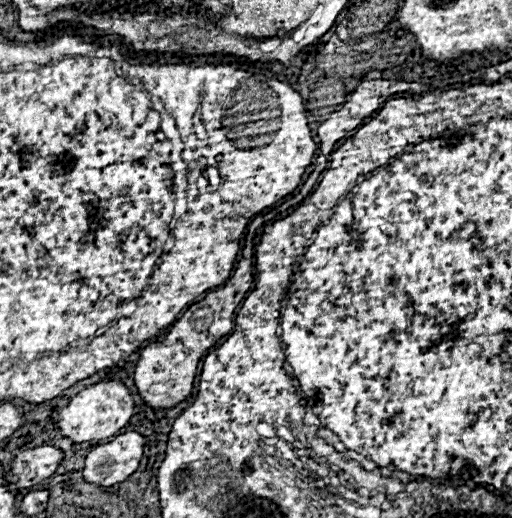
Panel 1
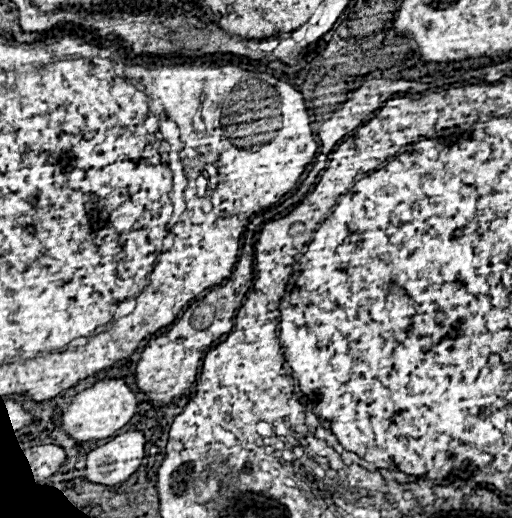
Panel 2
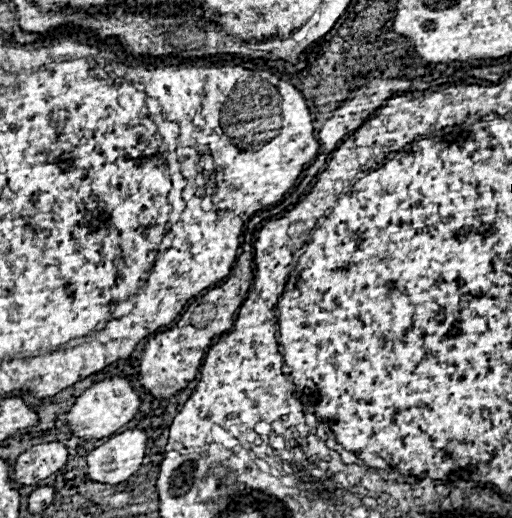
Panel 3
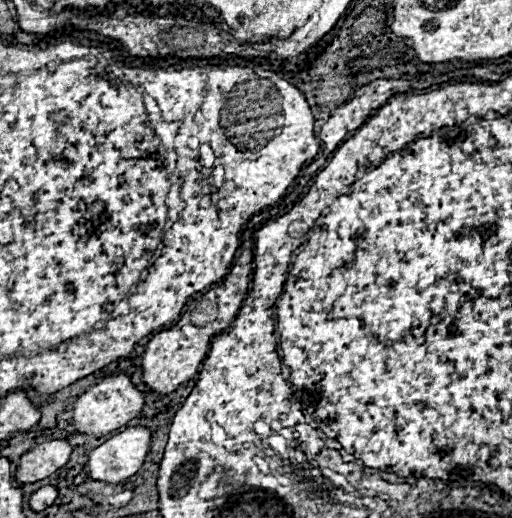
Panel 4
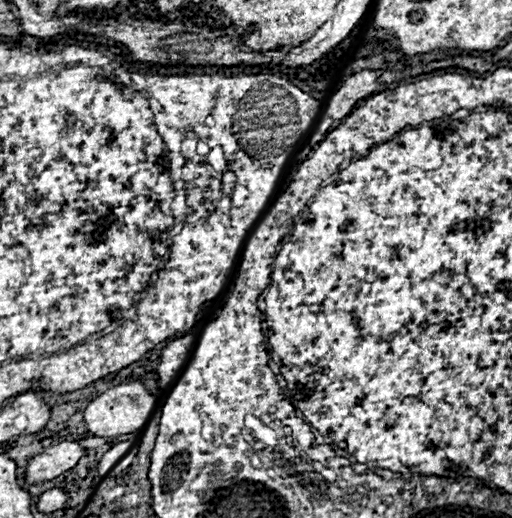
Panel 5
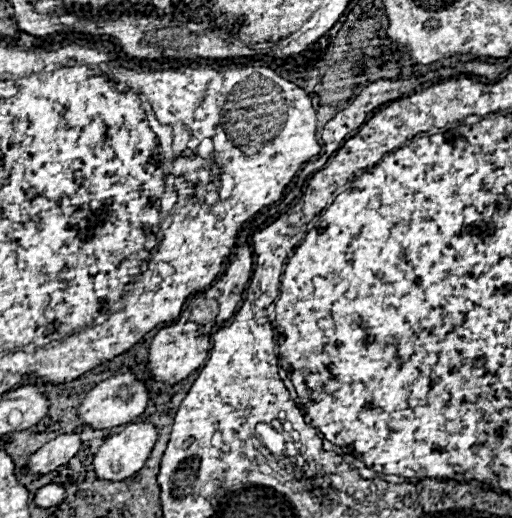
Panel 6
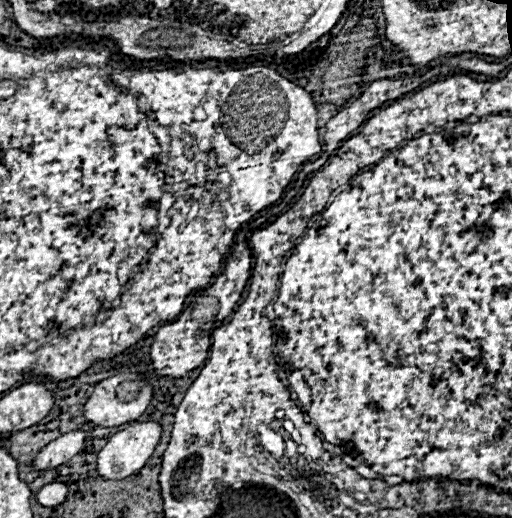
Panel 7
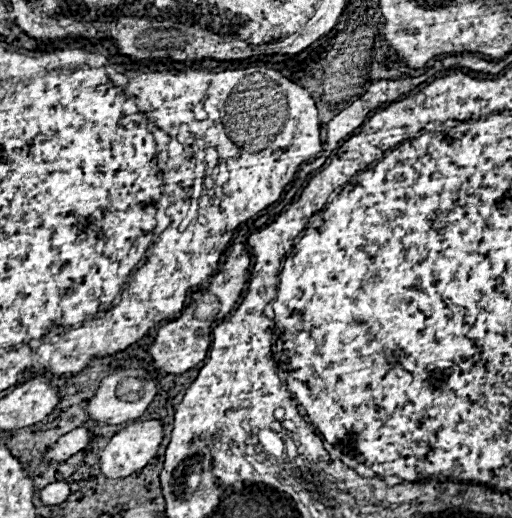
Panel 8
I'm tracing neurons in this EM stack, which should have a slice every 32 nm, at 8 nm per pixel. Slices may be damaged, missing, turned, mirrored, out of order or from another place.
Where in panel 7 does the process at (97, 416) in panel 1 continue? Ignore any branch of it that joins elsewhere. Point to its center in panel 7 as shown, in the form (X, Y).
(102, 408)

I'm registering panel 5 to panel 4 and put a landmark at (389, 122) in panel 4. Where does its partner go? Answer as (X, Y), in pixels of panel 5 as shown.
(376, 113)

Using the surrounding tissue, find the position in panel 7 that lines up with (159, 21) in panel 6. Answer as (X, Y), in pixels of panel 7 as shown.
(159, 21)

